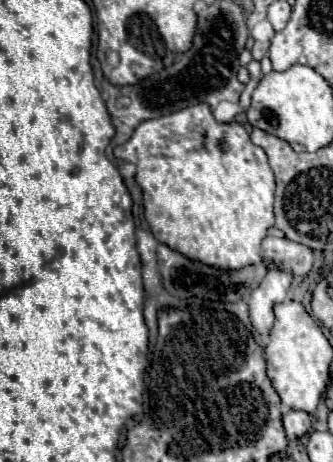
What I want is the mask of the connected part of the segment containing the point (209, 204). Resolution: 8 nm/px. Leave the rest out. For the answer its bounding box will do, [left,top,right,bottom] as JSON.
[114,103,274,271]

